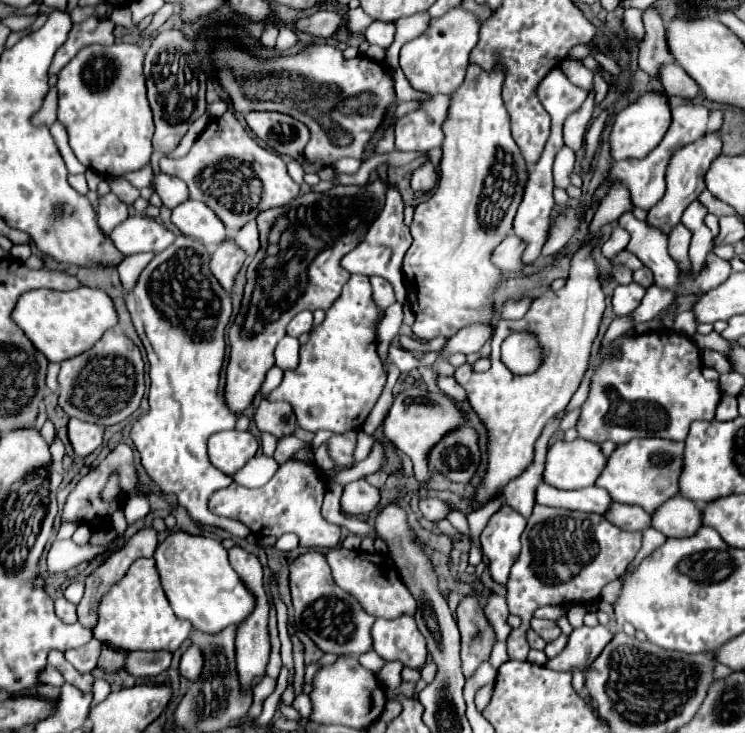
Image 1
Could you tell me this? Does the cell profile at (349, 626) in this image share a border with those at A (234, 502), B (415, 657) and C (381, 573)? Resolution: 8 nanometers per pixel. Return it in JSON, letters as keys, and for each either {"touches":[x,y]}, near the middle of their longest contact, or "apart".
{"A":{"touches":[312,549]},"B":{"touches":[370,634]},"C":{"touches":[345,590]}}

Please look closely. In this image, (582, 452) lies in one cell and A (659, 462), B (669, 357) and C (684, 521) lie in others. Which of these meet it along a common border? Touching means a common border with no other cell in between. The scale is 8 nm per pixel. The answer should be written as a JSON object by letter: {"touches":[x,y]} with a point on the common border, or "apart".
{"A":{"touches":[601,471]},"B":{"touches":[588,440]},"C":"apart"}

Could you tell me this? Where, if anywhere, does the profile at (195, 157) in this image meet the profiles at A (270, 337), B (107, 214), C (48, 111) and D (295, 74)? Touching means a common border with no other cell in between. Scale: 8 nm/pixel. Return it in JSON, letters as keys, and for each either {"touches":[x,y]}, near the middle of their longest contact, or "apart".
{"A":{"touches":[275,206]},"B":"apart","C":"apart","D":{"touches":[234,111]}}

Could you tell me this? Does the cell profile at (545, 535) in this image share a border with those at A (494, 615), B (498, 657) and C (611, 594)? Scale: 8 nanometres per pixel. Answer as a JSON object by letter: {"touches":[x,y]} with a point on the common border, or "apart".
{"A":{"touches":[507,604]},"B":{"touches":[507,651]},"C":{"touches":[605,585]}}

